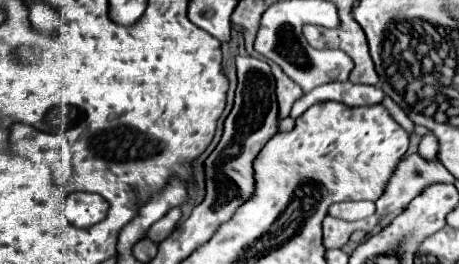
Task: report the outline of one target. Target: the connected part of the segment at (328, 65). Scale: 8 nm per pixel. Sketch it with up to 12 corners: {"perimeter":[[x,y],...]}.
{"perimeter":[[324,49],[316,67],[290,75],[304,93],[348,79],[354,63],[344,51]]}

